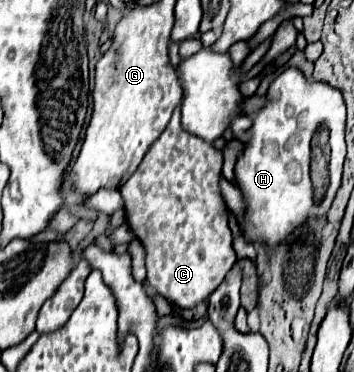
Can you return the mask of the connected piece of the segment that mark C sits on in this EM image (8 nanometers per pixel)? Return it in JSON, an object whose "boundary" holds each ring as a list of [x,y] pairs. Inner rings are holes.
{"boundary":[[[178,105],[168,127],[150,147],[136,173],[120,187],[120,193],[126,201],[126,221],[136,239],[146,249],[148,283],[180,309],[190,309],[206,301],[224,281],[230,267],[236,263],[236,253],[232,249],[232,231],[228,227],[230,215],[220,193],[220,175],[222,151],[218,151],[212,143],[202,141],[200,137],[192,137],[182,129]]]}

